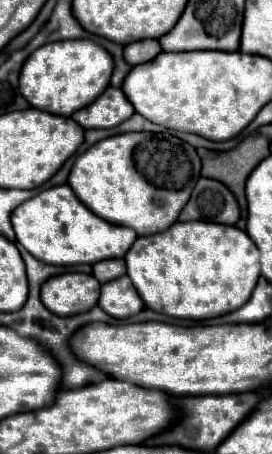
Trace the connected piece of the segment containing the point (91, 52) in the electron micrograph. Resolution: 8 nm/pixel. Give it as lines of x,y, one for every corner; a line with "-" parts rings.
58,41
58,43
48,43
48,45
42,45
40,49
36,49
26,59
26,63
24,63
22,71
20,71
20,93
22,93
22,97
26,97
26,101
34,109
42,109
46,113
70,117
74,111
90,105
90,101
94,101
94,97
98,97
98,93
102,93
102,89
108,87
112,69
114,69
114,63
112,63
110,53
106,49
102,49
100,45
92,43
92,41

